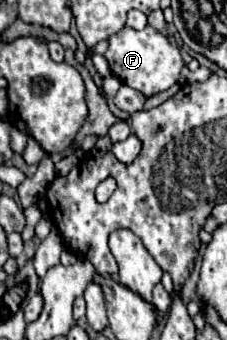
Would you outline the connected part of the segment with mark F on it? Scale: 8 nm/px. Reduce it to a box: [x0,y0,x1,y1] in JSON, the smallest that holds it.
[105,25,183,97]

